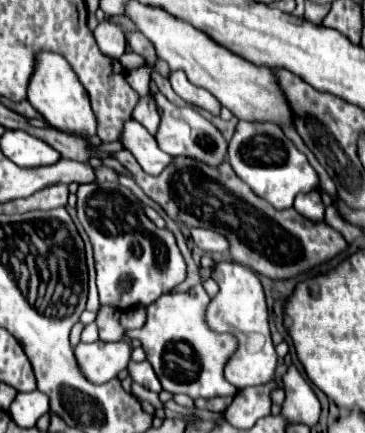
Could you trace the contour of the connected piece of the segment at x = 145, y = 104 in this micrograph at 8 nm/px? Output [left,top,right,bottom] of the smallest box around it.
[132,81,160,134]

